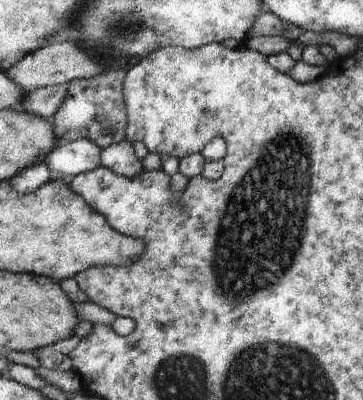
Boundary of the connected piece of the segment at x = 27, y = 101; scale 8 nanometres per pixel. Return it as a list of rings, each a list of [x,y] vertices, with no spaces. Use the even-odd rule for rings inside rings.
[[[68,84],[46,86],[26,91],[23,108],[25,112],[49,120],[61,108],[67,96]]]

